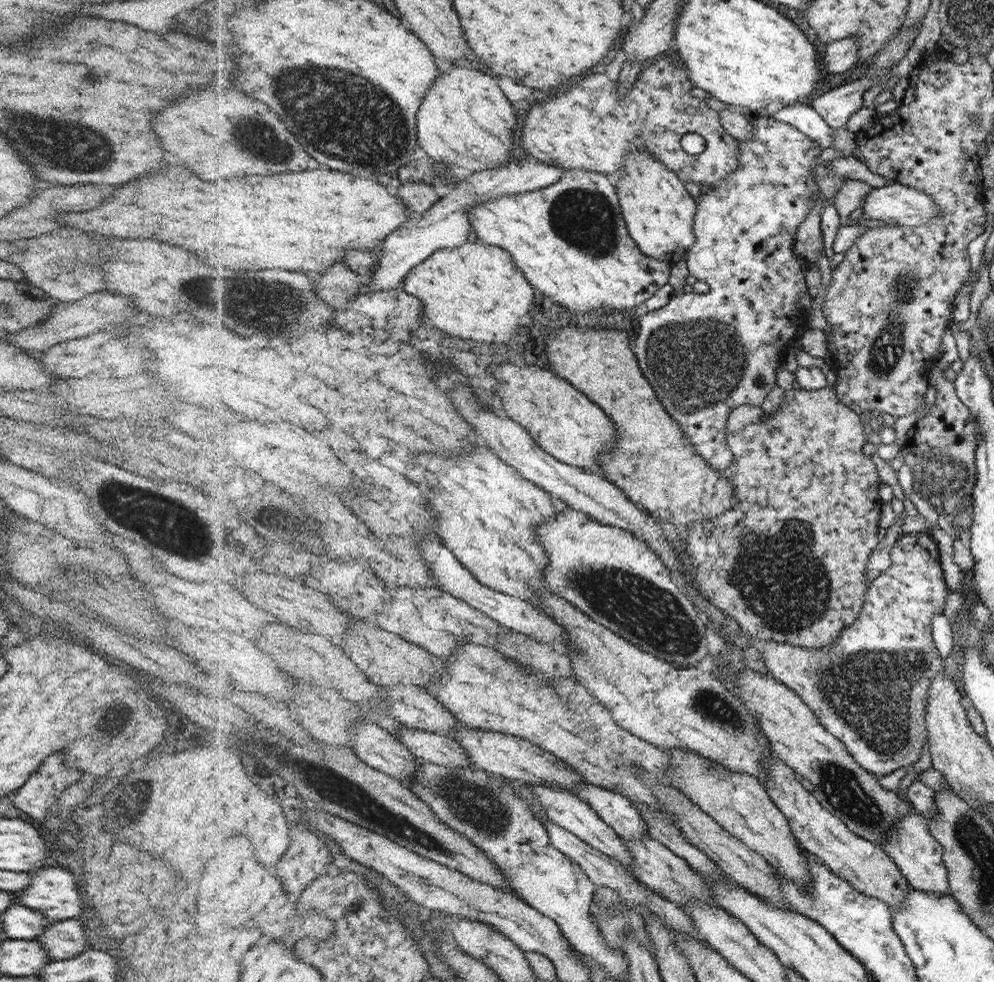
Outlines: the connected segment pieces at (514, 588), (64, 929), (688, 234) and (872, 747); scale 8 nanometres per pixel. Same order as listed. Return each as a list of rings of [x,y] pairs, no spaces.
[[[477,440],[474,443],[470,443],[470,448],[472,448],[472,450],[465,451],[462,454],[453,454],[453,456],[428,452],[426,454],[422,453],[422,455],[417,457],[422,465],[426,466],[426,468],[434,474],[434,478],[438,480],[438,483],[435,483],[435,486],[431,488],[430,504],[432,504],[432,508],[436,510],[436,516],[439,518],[435,529],[437,530],[437,534],[442,538],[442,545],[447,545],[454,551],[454,554],[456,554],[460,559],[460,562],[462,562],[462,566],[467,568],[480,584],[492,588],[492,590],[497,590],[498,592],[503,592],[504,594],[509,594],[510,596],[515,596],[516,598],[525,600],[527,603],[530,603],[543,612],[546,612],[543,608],[543,600],[539,597],[537,592],[542,588],[548,590],[545,584],[545,574],[543,572],[545,571],[546,565],[549,564],[549,556],[547,555],[545,546],[542,543],[539,543],[538,534],[535,530],[539,528],[539,524],[544,524],[550,519],[556,517],[558,513],[560,513],[560,507],[557,505],[555,499],[552,498],[545,489],[540,485],[534,484],[533,481],[529,480],[527,477],[522,476],[517,468],[514,468],[513,465],[502,460],[496,452],[492,454],[492,449],[486,447],[482,442]]]
[[[78,918],[56,921],[35,940],[43,944],[52,960],[74,958],[82,954],[90,944],[84,927]]]
[[[643,149],[628,152],[623,168],[613,177],[613,182],[630,236],[641,252],[646,256],[668,261],[671,266],[686,260],[688,251],[697,242],[694,234],[697,203],[686,191],[677,173],[660,160],[654,159],[652,152],[645,152]]]
[[[911,532],[902,534],[899,541],[894,545],[891,550],[892,564],[890,568],[886,569],[880,576],[877,576],[871,581],[869,591],[866,593],[865,606],[861,610],[859,617],[849,626],[843,628],[843,631],[834,643],[820,648],[806,648],[794,646],[792,644],[782,644],[772,640],[760,640],[752,638],[751,642],[757,649],[764,654],[761,654],[765,667],[769,670],[768,674],[789,686],[802,700],[813,709],[814,714],[818,717],[823,725],[838,740],[841,740],[849,753],[854,757],[862,768],[865,768],[871,773],[878,774],[879,777],[892,774],[898,768],[909,767],[921,757],[922,749],[928,739],[928,725],[926,724],[926,713],[929,710],[929,690],[934,677],[939,674],[944,668],[945,658],[942,658],[940,651],[936,648],[932,636],[932,619],[935,614],[944,612],[946,608],[946,595],[949,588],[944,580],[943,566],[941,563],[941,551],[937,545],[937,541],[928,533],[924,532]]]

